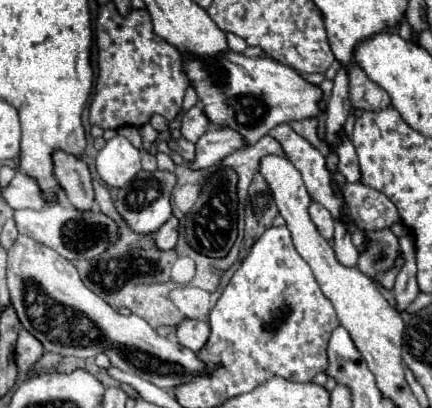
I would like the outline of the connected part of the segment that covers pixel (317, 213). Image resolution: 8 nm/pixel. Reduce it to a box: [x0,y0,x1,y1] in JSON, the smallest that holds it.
[309,202,333,240]

